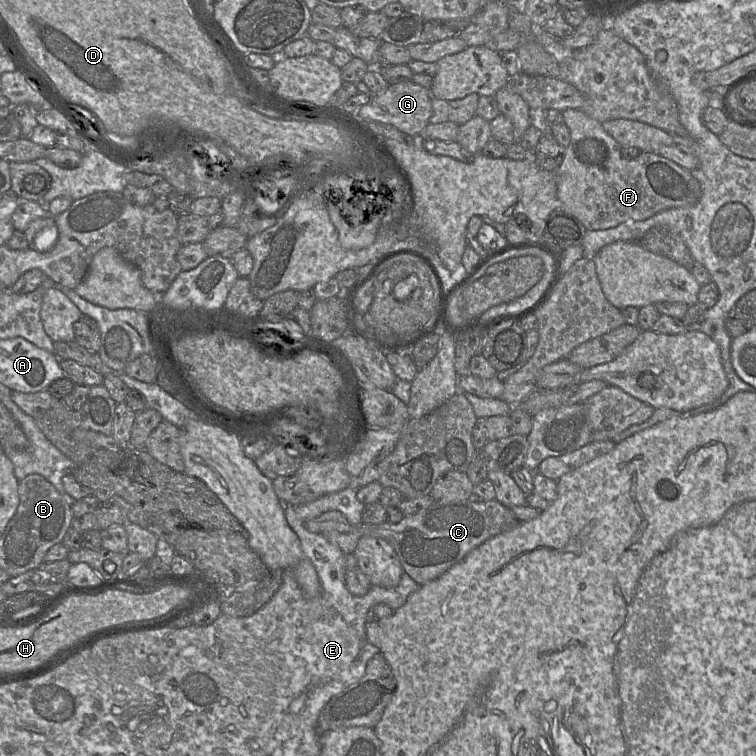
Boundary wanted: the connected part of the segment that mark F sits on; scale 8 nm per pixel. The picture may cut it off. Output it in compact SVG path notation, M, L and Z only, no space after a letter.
M569 108L562 112L562 116L570 130L571 140L555 173L557 196L560 208L576 217L587 231L614 228L629 220L644 221L662 211L691 207L699 202L702 196L701 184L691 172L656 153L642 152L635 159L624 159L622 147L603 129L600 122L583 110Z

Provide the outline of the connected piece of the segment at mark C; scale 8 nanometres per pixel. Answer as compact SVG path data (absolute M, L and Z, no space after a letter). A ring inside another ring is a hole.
M494 499L478 502L433 501L419 512L404 516L398 523L361 523L358 526L352 526L341 512L330 510L307 521L305 527L314 533L351 532L361 537L382 538L394 548L404 572L419 586L423 586L444 575L484 542L513 529L519 523L511 509Z

